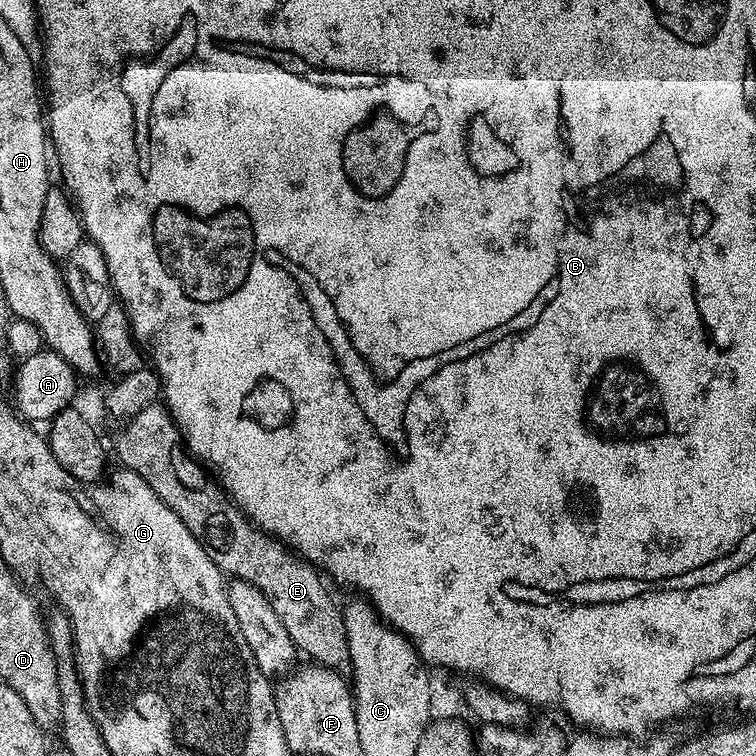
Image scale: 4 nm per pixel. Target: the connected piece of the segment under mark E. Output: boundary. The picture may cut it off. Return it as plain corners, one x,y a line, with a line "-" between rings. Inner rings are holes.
160,402
152,403
121,428
124,429
116,440
116,456
121,460
119,463
138,474
138,478
142,478
146,486
150,486
150,490
154,490
154,494
158,494
158,498
162,498
162,502
166,502
166,506
170,506
170,510
174,510
174,514
178,514
178,518
186,522
186,530
190,530
190,534
198,538
200,545
208,551
210,558
220,567
225,577
245,580
265,595
281,618
282,625
286,626
297,653
304,655
305,652
312,659
309,661
315,662
321,668
347,669
350,665
350,642
346,642
344,613
341,605
336,605
335,598
328,593
328,588
324,585
325,577
307,560
301,560
293,549
260,531
245,516
244,511
229,500
227,492
209,475
205,465
190,455
181,430
167,407

